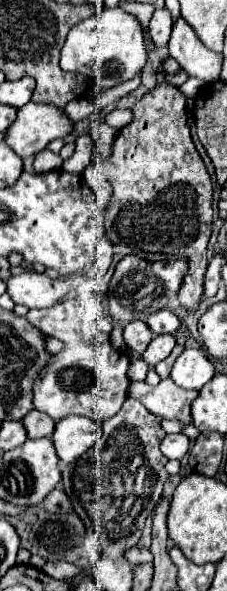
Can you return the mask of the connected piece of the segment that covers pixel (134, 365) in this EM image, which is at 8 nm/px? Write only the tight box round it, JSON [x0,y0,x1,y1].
[129,360,149,380]

